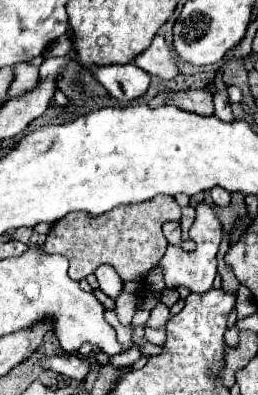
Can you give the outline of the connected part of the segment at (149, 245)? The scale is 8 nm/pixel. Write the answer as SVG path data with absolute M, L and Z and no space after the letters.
M157 195L137 205L121 205L99 217L65 215L65 219L57 221L49 231L43 251L65 255L69 259L69 277L77 281L91 275L103 263L113 265L123 281L139 281L159 263L169 245L161 233L161 225L179 219L181 207L171 195Z

